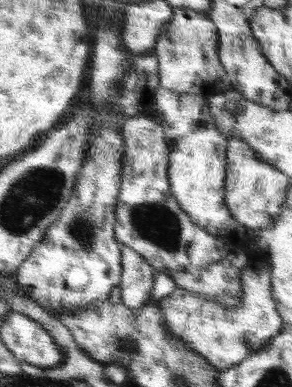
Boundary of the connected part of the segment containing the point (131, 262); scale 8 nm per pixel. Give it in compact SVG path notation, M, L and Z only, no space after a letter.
M125 244L121 245L121 281L119 282L122 303L131 310L139 310L152 299L155 277L153 269L141 254Z

